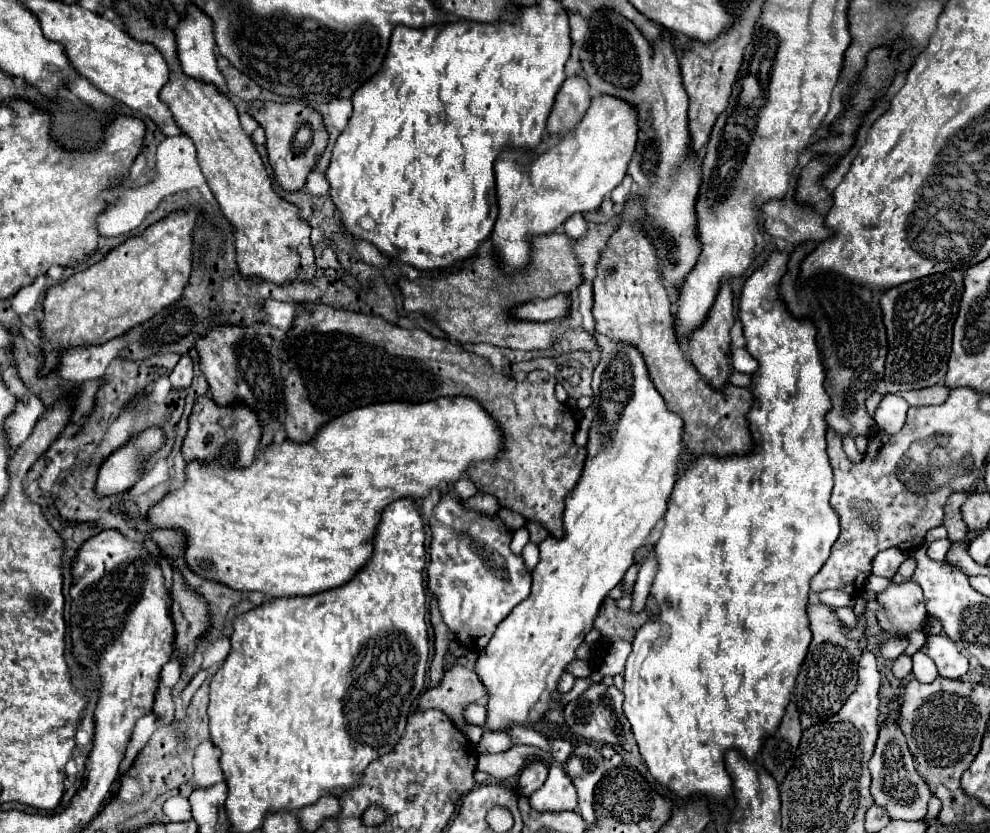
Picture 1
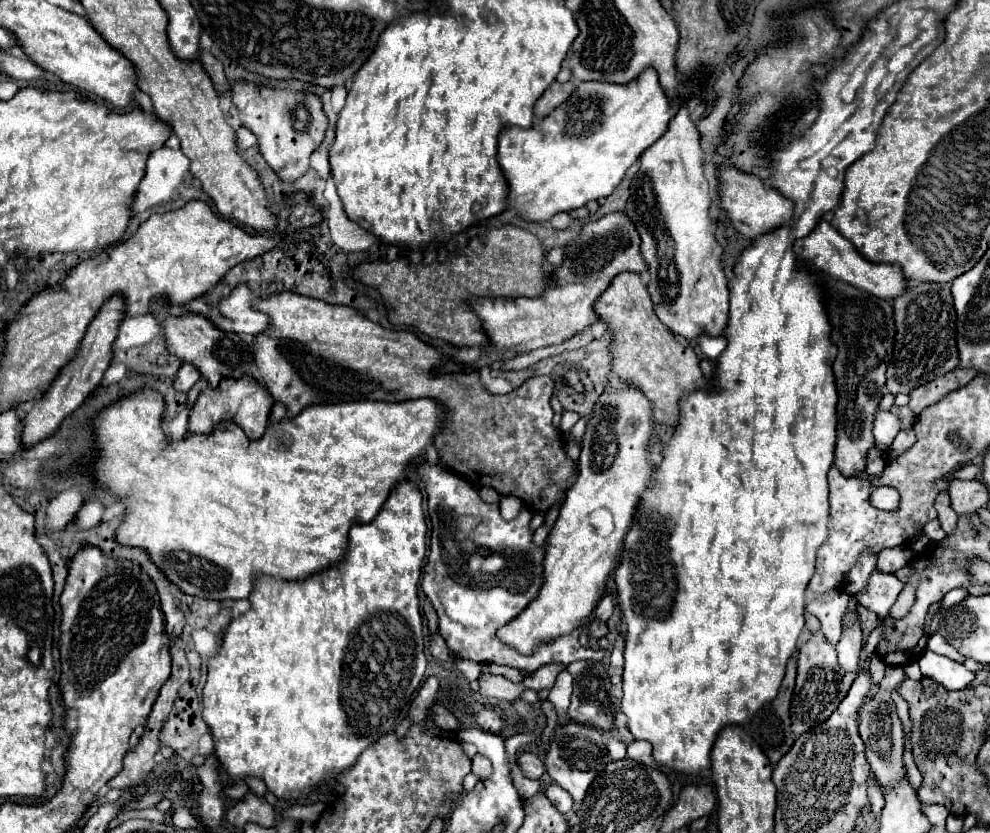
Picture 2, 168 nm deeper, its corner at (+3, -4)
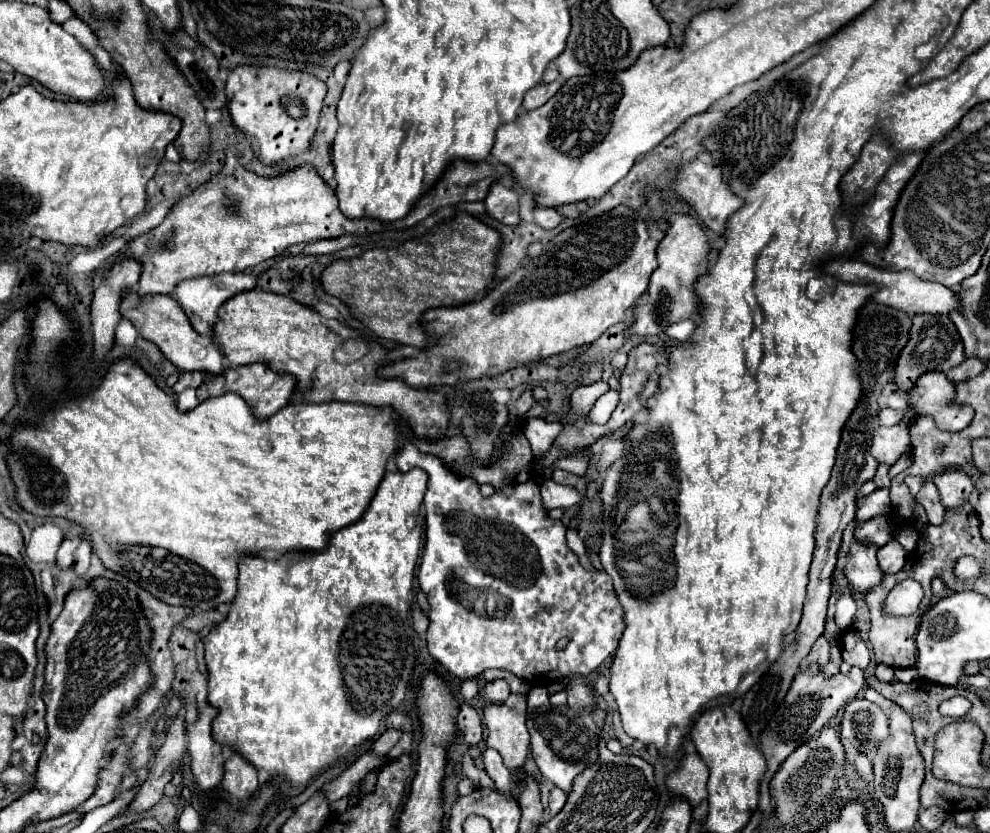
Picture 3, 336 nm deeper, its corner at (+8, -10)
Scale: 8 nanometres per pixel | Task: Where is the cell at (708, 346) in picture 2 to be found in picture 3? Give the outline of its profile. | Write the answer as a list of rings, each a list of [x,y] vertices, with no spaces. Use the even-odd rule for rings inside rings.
[[[685,318],[685,320],[679,320],[679,322],[675,322],[675,324],[669,324],[663,332],[669,336],[669,338],[673,338],[673,340],[687,340],[689,338],[689,334],[695,330],[695,322],[693,320],[689,320],[689,318]]]

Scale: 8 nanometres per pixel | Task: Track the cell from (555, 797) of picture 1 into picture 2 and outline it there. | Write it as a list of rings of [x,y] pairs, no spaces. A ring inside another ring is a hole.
[[[548,784],[546,788],[544,788],[544,792],[542,792],[562,814],[568,814],[570,810],[572,810],[572,806],[574,806],[574,800],[568,796],[568,792],[566,790],[562,790],[558,784]]]

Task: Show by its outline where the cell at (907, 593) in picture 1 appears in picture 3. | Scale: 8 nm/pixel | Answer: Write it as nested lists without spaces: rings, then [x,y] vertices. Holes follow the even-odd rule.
[[[853,540],[851,550],[847,554],[847,566],[845,576],[851,582],[851,588],[855,592],[867,592],[869,586],[877,586],[883,578],[883,572],[877,564],[877,546],[875,544],[863,544],[859,540]]]

